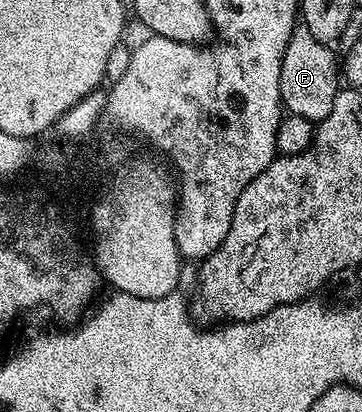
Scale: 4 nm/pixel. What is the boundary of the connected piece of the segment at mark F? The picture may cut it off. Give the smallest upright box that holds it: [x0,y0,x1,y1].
[280,25,339,123]

